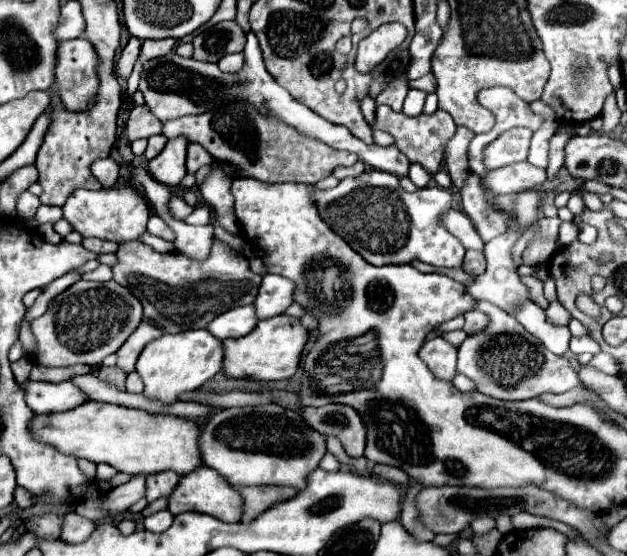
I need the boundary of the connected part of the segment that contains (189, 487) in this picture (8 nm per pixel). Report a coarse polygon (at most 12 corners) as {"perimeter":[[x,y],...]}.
{"perimeter":[[213,469],[181,475],[173,515],[199,511],[239,521],[239,493]]}

